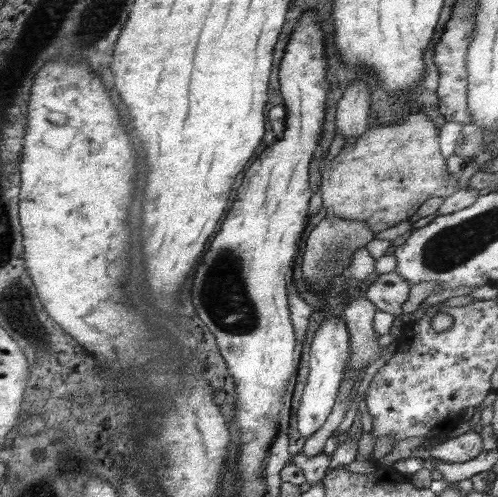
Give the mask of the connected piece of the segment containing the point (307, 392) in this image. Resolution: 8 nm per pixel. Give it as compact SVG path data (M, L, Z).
M328 315L328 319L315 331L307 361L308 384L304 388L300 407L297 411L298 430L307 439L326 424L334 406L337 404L340 388L348 368L351 355L351 333L345 321Z

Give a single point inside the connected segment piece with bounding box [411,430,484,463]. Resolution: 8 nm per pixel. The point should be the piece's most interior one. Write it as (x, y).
(462, 448)

